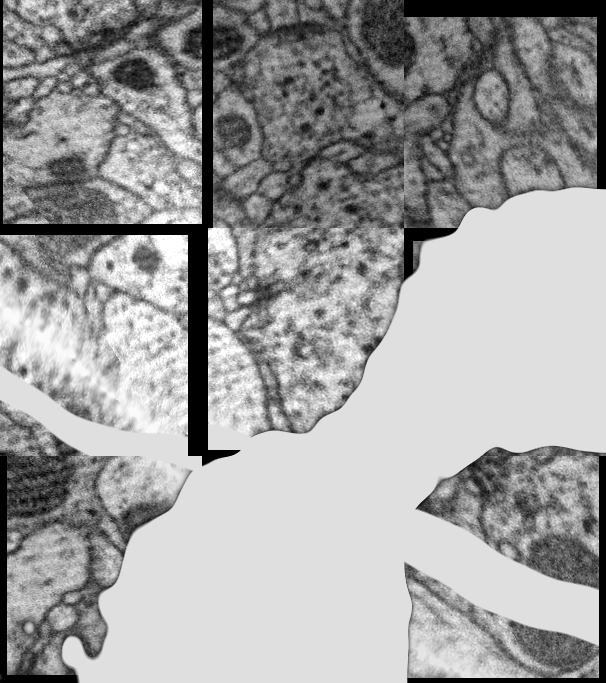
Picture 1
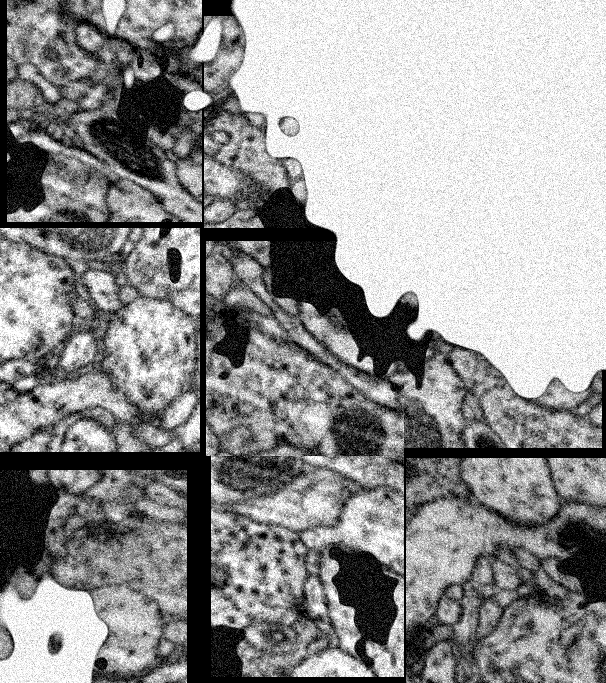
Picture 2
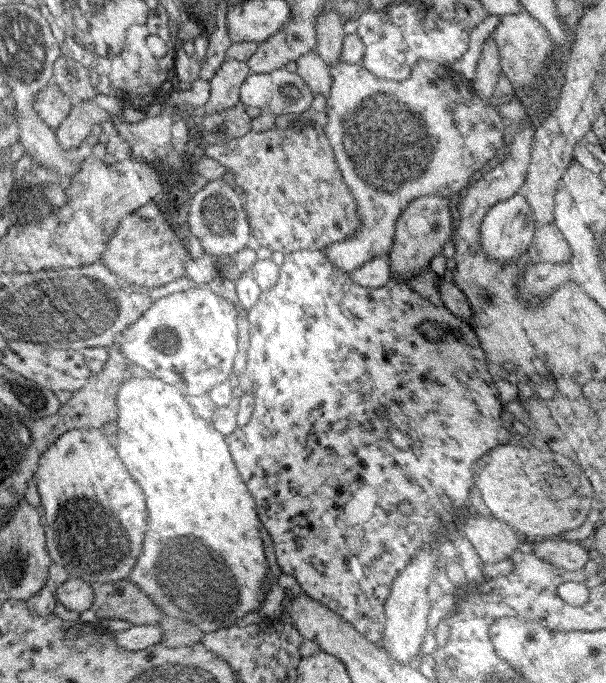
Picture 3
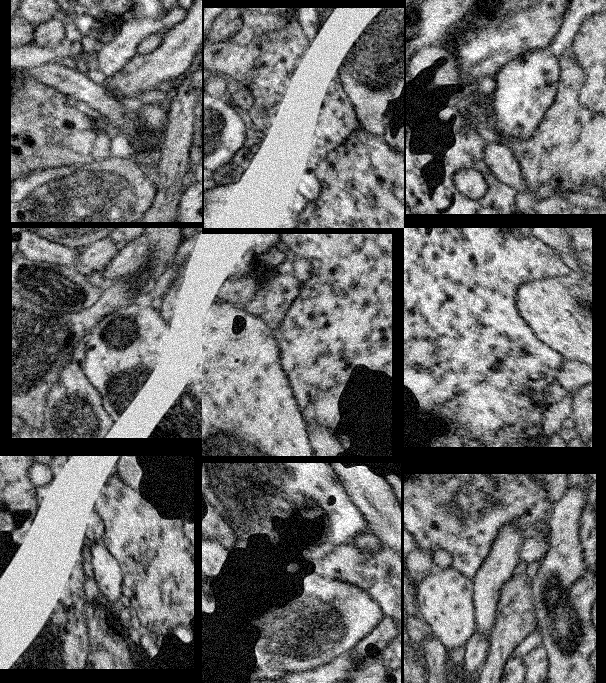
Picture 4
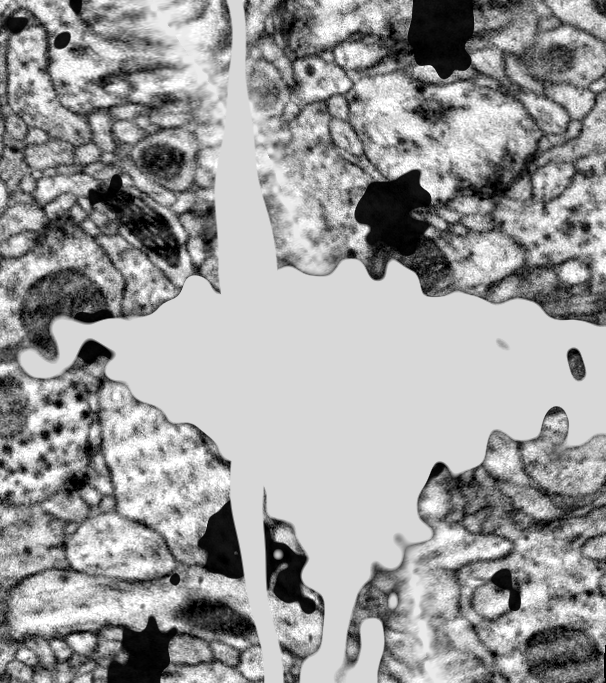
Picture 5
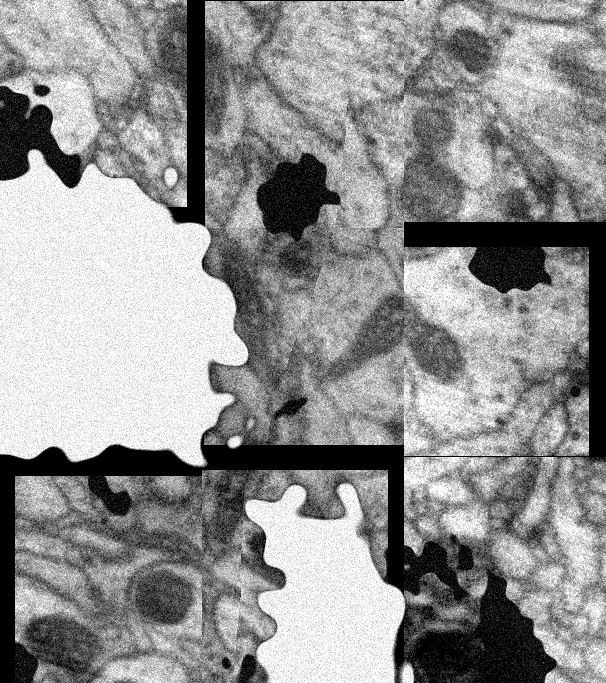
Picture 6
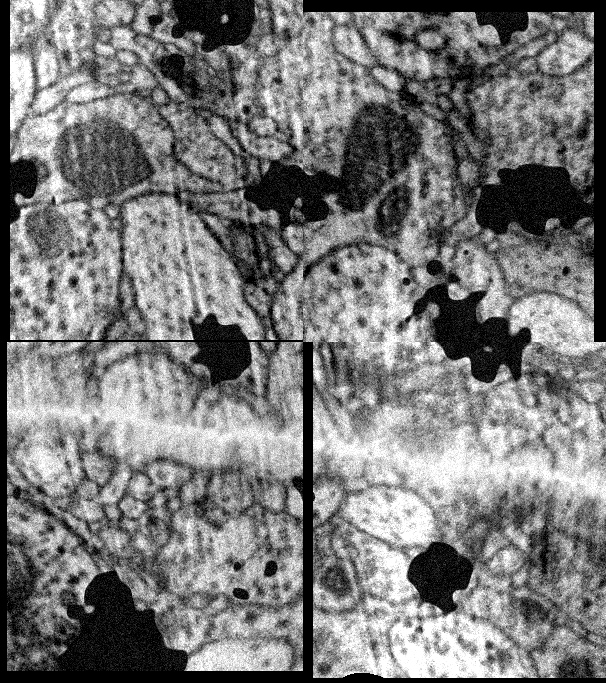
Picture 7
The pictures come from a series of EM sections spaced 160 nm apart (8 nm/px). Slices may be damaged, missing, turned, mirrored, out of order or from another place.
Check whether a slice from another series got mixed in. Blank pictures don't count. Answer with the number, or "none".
6

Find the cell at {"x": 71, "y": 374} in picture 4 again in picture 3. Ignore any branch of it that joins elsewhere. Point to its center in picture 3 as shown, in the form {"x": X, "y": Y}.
{"x": 22, "y": 568}

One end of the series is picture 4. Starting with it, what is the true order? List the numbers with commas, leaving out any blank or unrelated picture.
4, 3, 1, 2, 5, 7

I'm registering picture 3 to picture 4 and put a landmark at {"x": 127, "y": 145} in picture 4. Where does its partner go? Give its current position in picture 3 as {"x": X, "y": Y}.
{"x": 112, "y": 253}

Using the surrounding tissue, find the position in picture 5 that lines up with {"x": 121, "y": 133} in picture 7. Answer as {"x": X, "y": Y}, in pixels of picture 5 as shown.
{"x": 83, "y": 286}

